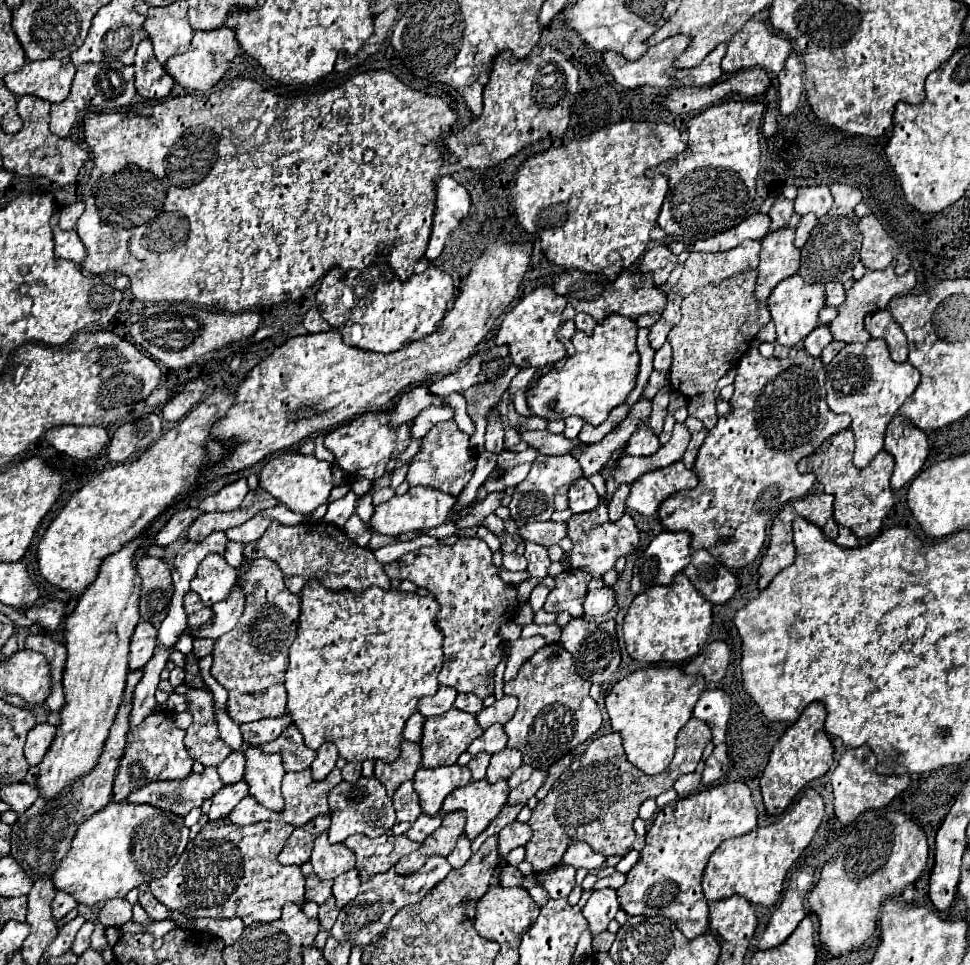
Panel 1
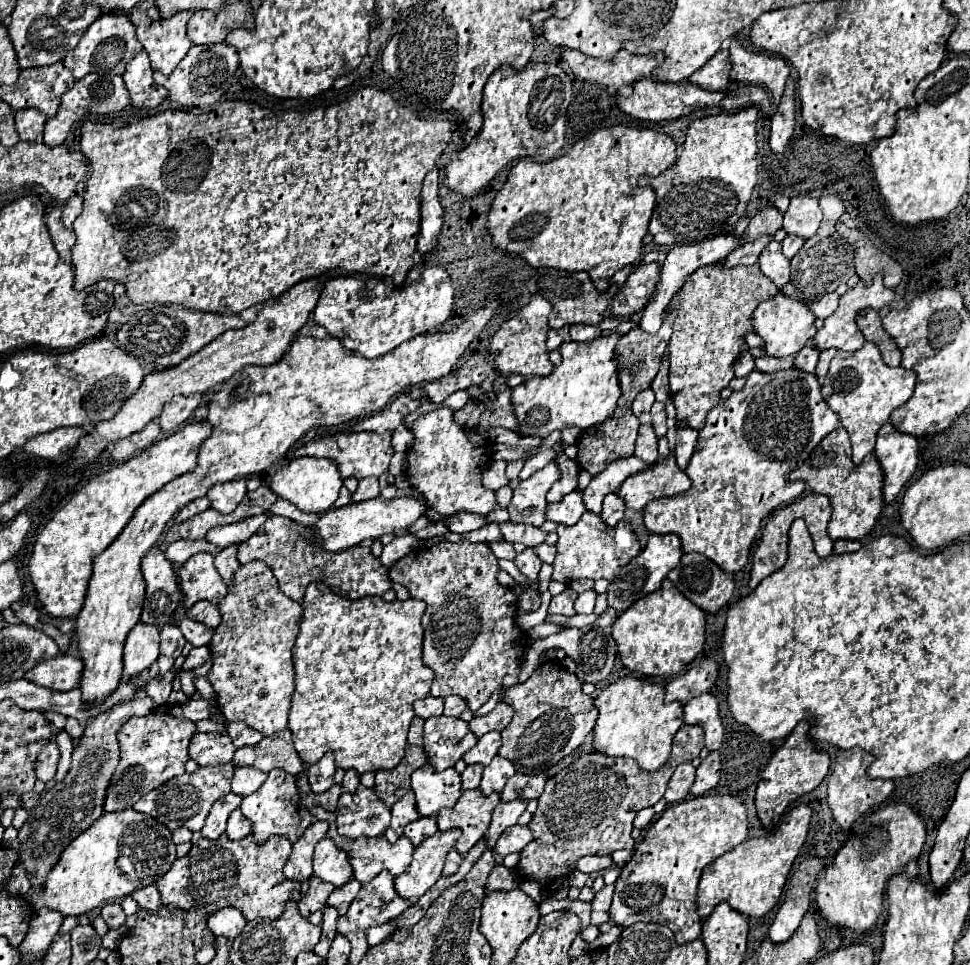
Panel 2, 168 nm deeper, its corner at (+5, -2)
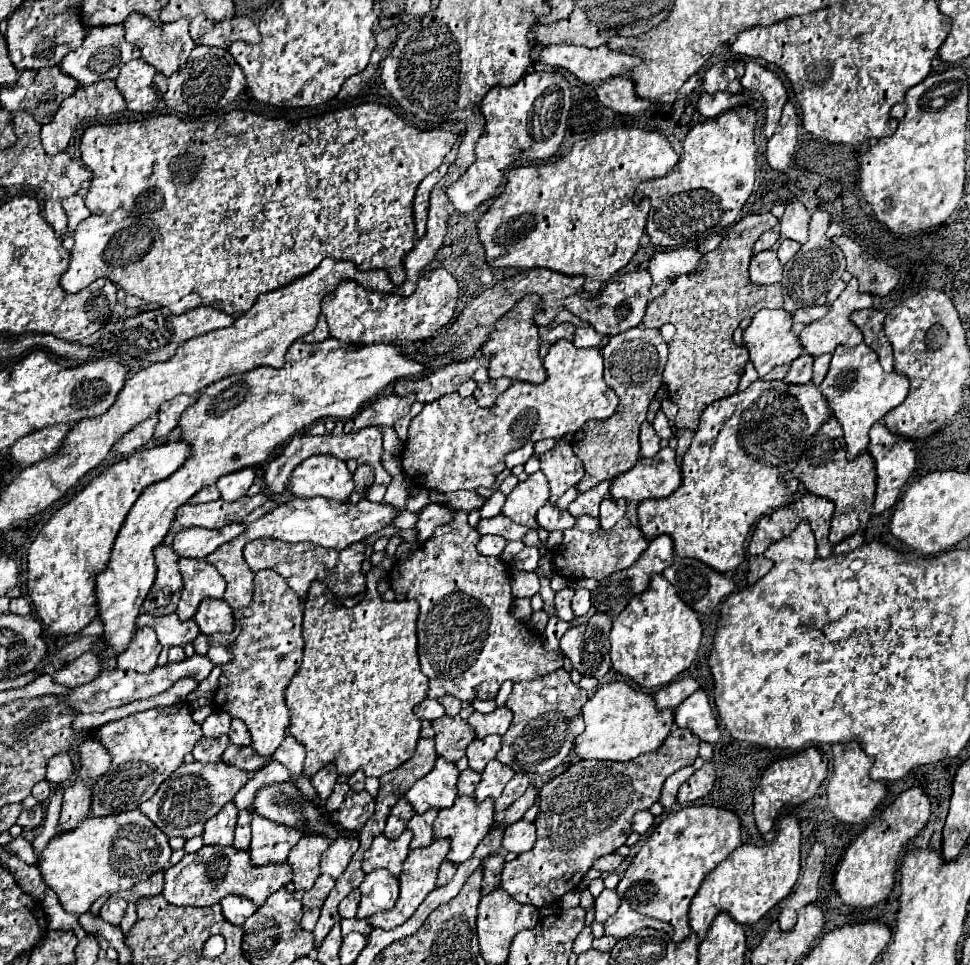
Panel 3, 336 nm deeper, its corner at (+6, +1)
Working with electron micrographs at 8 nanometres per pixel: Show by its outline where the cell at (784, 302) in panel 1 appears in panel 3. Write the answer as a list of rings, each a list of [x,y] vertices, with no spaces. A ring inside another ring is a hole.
[[[758,310],[750,322],[750,326],[744,330],[742,338],[746,342],[746,348],[750,352],[750,360],[758,372],[760,378],[764,378],[774,366],[780,366],[780,364],[790,364],[792,360],[796,360],[804,348],[800,344],[800,338],[792,332],[792,314],[786,312],[786,310]]]

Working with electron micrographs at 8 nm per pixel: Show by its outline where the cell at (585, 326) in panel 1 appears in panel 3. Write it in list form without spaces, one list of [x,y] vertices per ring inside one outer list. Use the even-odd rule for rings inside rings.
[[[592,326],[576,328],[576,332],[574,332],[576,348],[594,348],[594,346],[600,346],[600,340],[602,340],[602,334],[596,332]]]

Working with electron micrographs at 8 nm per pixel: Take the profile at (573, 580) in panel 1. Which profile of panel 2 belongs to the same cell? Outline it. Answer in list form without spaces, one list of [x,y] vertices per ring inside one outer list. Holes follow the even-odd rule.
[[[567,587],[561,595],[553,597],[551,599],[551,605],[549,605],[549,613],[557,613],[557,615],[565,615],[565,617],[573,617],[575,615],[575,609],[573,609],[573,603],[577,599],[577,593]]]

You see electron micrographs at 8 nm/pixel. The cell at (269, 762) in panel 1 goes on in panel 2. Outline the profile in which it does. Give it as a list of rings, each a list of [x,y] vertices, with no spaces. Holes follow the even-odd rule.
[[[273,769],[273,771],[269,771],[269,777],[259,791],[243,797],[243,803],[239,809],[253,825],[255,843],[263,845],[273,835],[287,837],[291,843],[299,841],[303,831],[313,823],[313,815],[309,813],[309,809],[307,807],[301,809],[301,807],[303,807],[303,803],[297,793],[297,787],[295,787],[295,775],[289,775],[283,769]]]

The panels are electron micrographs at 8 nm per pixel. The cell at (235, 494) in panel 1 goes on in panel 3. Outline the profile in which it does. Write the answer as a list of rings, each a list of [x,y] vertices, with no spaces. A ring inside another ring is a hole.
[[[244,468],[238,472],[232,472],[230,476],[222,476],[218,478],[216,486],[220,490],[220,498],[226,502],[236,502],[242,496],[246,496],[246,490],[254,484],[256,472],[254,468]]]

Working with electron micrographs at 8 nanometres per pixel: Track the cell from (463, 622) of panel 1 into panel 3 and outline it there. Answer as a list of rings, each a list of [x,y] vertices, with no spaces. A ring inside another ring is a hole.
[[[460,510],[454,524],[436,528],[426,546],[420,546],[408,558],[396,560],[390,570],[390,588],[396,594],[406,594],[406,598],[418,600],[420,604],[418,656],[422,672],[430,680],[428,698],[434,700],[448,694],[460,698],[462,702],[472,702],[476,698],[492,700],[496,698],[504,680],[536,680],[554,672],[556,668],[562,668],[562,652],[544,652],[542,638],[512,616],[510,608],[514,598],[510,592],[510,576],[506,576],[504,562],[496,556],[482,556],[476,550],[480,534],[478,530],[470,528],[466,518],[468,514]]]

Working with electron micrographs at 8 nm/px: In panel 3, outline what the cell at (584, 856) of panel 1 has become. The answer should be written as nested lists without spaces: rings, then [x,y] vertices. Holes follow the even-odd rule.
[[[606,854],[606,856],[602,856],[602,858],[598,858],[598,860],[594,860],[594,864],[592,864],[592,868],[596,868],[596,870],[600,870],[602,874],[608,874],[608,872],[614,872],[614,870],[618,870],[620,868],[620,864],[622,864],[622,856],[620,854]]]

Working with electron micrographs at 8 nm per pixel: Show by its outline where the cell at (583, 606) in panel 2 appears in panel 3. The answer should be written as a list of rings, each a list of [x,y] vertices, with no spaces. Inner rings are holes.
[[[584,588],[576,590],[576,594],[574,594],[574,598],[572,598],[572,610],[574,610],[574,614],[576,614],[576,616],[584,616],[584,614],[590,610],[590,606],[592,606],[590,592],[584,590]]]

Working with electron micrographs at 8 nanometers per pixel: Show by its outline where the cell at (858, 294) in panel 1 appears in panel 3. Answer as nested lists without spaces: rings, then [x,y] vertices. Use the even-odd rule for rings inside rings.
[[[850,280],[846,290],[834,300],[832,312],[828,312],[822,320],[816,320],[808,324],[800,332],[800,342],[806,348],[810,356],[820,356],[820,354],[832,354],[838,344],[844,346],[854,346],[860,340],[854,340],[854,334],[858,328],[850,322],[852,310],[858,308],[870,308],[874,304],[872,294],[864,294],[858,290],[858,280]]]

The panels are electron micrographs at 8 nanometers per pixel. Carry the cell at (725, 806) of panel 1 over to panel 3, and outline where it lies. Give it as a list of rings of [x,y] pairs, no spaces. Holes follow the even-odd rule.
[[[694,804],[666,814],[618,882],[616,892],[620,896],[620,906],[618,912],[604,922],[604,932],[614,938],[626,938],[650,926],[664,930],[674,942],[682,942],[692,932],[688,910],[700,882],[740,844],[740,818],[732,810]]]

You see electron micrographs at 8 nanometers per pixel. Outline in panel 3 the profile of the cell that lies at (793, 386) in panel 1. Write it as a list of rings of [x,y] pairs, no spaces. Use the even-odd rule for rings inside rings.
[[[756,380],[756,382],[752,382],[744,392],[736,392],[736,394],[732,394],[732,396],[728,396],[728,398],[722,398],[722,400],[718,400],[718,402],[706,406],[704,412],[702,412],[702,418],[700,418],[700,428],[698,428],[698,432],[694,434],[692,444],[690,444],[690,448],[688,448],[686,454],[684,454],[684,462],[682,462],[682,472],[684,472],[682,478],[684,478],[684,482],[682,482],[682,486],[680,486],[672,496],[664,498],[664,500],[644,500],[644,502],[638,506],[638,520],[640,520],[640,530],[642,530],[644,538],[646,538],[646,540],[652,540],[652,538],[656,538],[656,536],[660,536],[660,534],[668,534],[668,536],[674,540],[674,552],[676,552],[680,558],[686,556],[686,558],[702,560],[704,564],[712,566],[712,568],[718,570],[718,572],[736,570],[736,568],[742,564],[742,560],[744,560],[744,542],[746,542],[746,536],[750,534],[750,528],[752,528],[762,516],[766,516],[768,510],[780,508],[780,506],[796,492],[796,488],[798,488],[798,486],[796,486],[796,480],[792,480],[792,482],[784,480],[784,472],[796,468],[796,464],[798,464],[798,460],[800,460],[800,456],[802,456],[802,452],[804,452],[806,440],[808,440],[830,416],[832,416],[832,414],[830,414],[830,408],[828,408],[828,404],[826,404],[826,398],[822,396],[820,388],[818,388],[816,384],[812,384],[812,382],[806,382],[806,384],[786,384],[784,380],[772,380],[772,382]]]

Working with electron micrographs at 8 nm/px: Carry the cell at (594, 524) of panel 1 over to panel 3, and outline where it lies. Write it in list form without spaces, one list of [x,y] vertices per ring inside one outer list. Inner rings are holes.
[[[584,514],[584,516],[578,516],[576,524],[570,530],[564,530],[564,540],[560,546],[554,548],[552,562],[556,572],[564,578],[604,580],[612,572],[632,566],[638,560],[640,552],[646,550],[646,546],[648,546],[648,540],[642,536],[638,528],[630,524],[628,518],[618,520],[618,524],[612,530],[602,530],[598,518]]]

